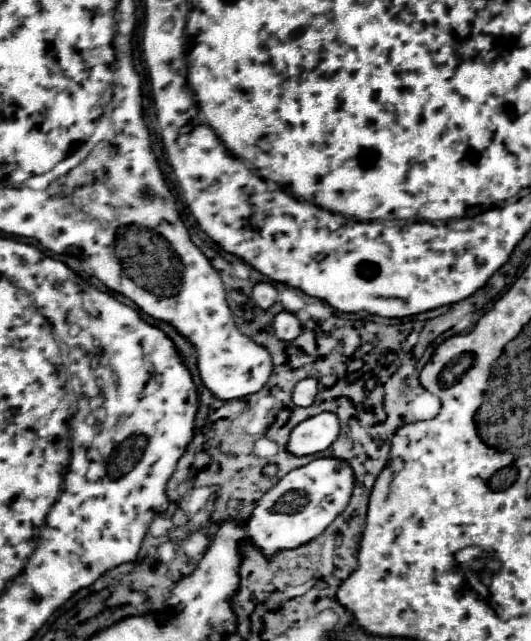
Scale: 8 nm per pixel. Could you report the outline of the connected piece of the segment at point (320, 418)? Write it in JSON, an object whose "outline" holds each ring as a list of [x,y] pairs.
{"outline":[[[319,413],[311,419],[299,423],[285,445],[291,455],[315,455],[325,451],[339,435],[339,419],[333,413]]]}

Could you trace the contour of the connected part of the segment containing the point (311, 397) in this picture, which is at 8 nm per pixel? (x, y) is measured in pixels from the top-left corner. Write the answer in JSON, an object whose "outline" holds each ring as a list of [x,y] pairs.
{"outline":[[[303,379],[295,385],[295,391],[293,391],[293,403],[297,407],[309,407],[313,405],[315,401],[315,395],[317,395],[317,381],[315,379]]]}

